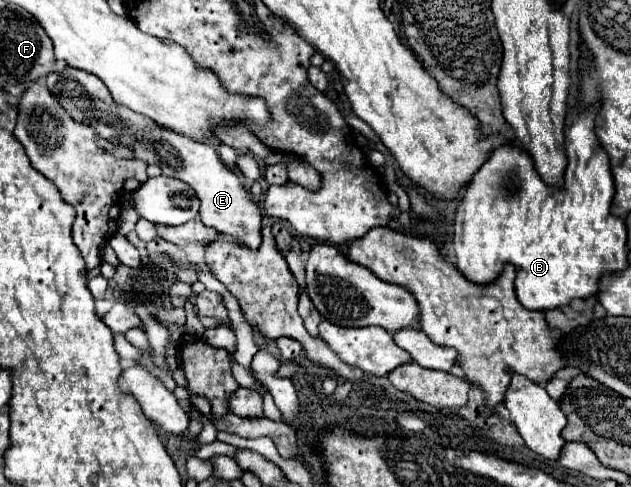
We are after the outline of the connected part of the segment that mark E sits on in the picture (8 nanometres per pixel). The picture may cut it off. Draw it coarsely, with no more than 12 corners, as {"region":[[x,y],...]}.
{"region":[[67,65],[53,97],[99,137],[189,183],[207,227],[259,249],[261,209],[215,147],[113,103]]}

